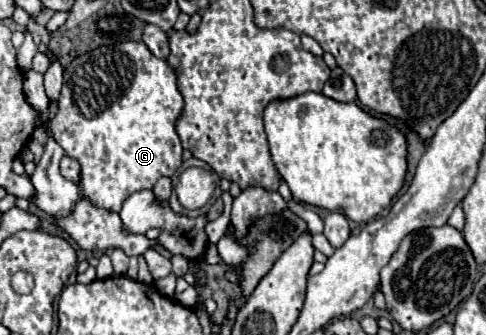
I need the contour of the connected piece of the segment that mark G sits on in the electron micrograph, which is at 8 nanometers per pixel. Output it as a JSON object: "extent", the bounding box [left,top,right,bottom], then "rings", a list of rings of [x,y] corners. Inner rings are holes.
{"extent":[50,42,184,212],"rings":[[[122,42],[122,44],[116,44],[116,46],[100,46],[96,50],[90,50],[88,54],[76,56],[64,70],[64,86],[62,86],[62,92],[60,92],[60,98],[58,98],[58,112],[52,118],[50,128],[52,128],[52,134],[54,134],[56,142],[66,152],[66,156],[74,158],[80,164],[80,184],[78,184],[80,186],[80,196],[90,200],[96,208],[104,208],[104,210],[110,210],[110,212],[120,212],[120,206],[124,204],[124,200],[132,192],[152,188],[158,178],[172,176],[182,164],[182,142],[180,142],[180,136],[176,134],[176,120],[180,118],[182,110],[184,110],[184,98],[178,90],[176,70],[168,64],[168,60],[156,58],[146,48],[144,42]]]}

